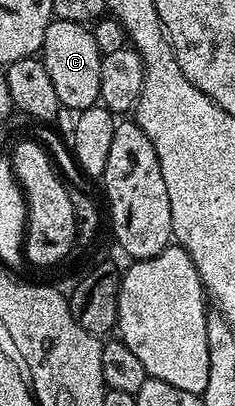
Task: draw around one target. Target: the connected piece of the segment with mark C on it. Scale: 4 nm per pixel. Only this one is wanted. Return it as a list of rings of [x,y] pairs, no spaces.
[[[60,19],[50,21],[39,56],[47,67],[47,75],[51,75],[55,95],[59,95],[59,103],[66,110],[90,109],[92,105],[100,102],[99,69],[103,54],[99,51],[99,47],[95,47],[93,30],[88,24]]]

